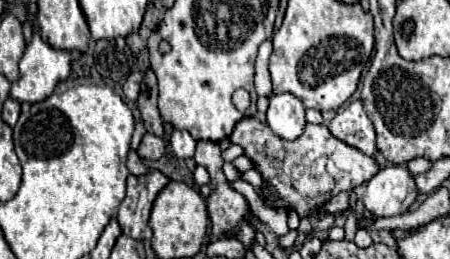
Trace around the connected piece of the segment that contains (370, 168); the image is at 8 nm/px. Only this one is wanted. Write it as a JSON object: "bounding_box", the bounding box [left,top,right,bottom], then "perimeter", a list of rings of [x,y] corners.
{"bounding_box":[229,118,379,218],"perimeter":[[[243,118],[237,122],[229,140],[245,150],[253,168],[259,170],[265,182],[269,182],[269,188],[261,188],[265,206],[275,210],[293,208],[299,218],[319,214],[329,196],[341,190],[353,190],[379,170],[373,158],[357,152],[357,148],[341,144],[341,140],[333,140],[333,134],[323,124],[307,124],[307,132],[301,138],[287,142],[277,138],[265,122],[259,122],[257,118]]]}

